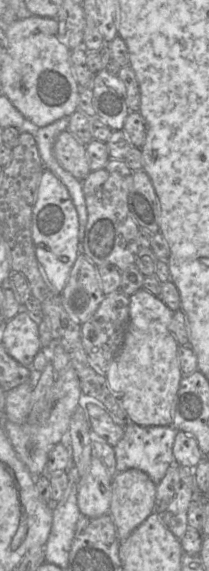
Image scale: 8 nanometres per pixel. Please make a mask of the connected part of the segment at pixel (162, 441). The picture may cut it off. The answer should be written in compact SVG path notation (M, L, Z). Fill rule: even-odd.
M127 423L121 440L113 447L116 471L123 472L135 468L146 473L155 485L158 485L165 476L167 469L175 463L173 443L178 430L171 425L167 426L139 426Z

